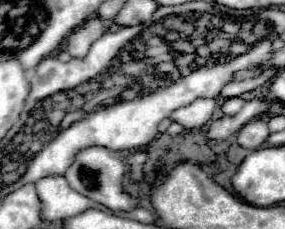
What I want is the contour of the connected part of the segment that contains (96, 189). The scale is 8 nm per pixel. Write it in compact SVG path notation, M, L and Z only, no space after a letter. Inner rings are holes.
M88 147L86 151L80 151L76 155L74 163L68 167L64 177L70 183L70 187L74 191L78 191L80 195L84 195L108 209L114 209L114 211L132 211L138 207L140 199L136 199L128 191L124 191L126 175L128 175L128 169L122 161L122 157L118 157L112 151L106 151L104 147Z

